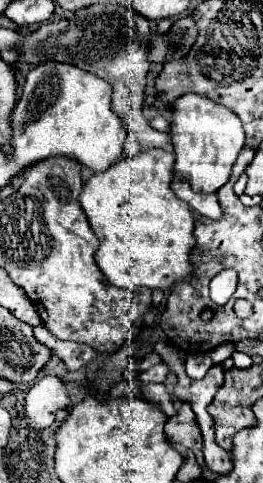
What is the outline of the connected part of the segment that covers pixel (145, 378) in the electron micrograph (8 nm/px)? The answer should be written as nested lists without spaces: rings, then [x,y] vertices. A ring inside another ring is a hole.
[[[161,361],[161,363],[153,365],[151,369],[147,369],[145,373],[140,373],[137,379],[142,384],[163,383],[163,381],[165,381],[165,377],[167,377],[167,373],[169,373],[169,365]]]

